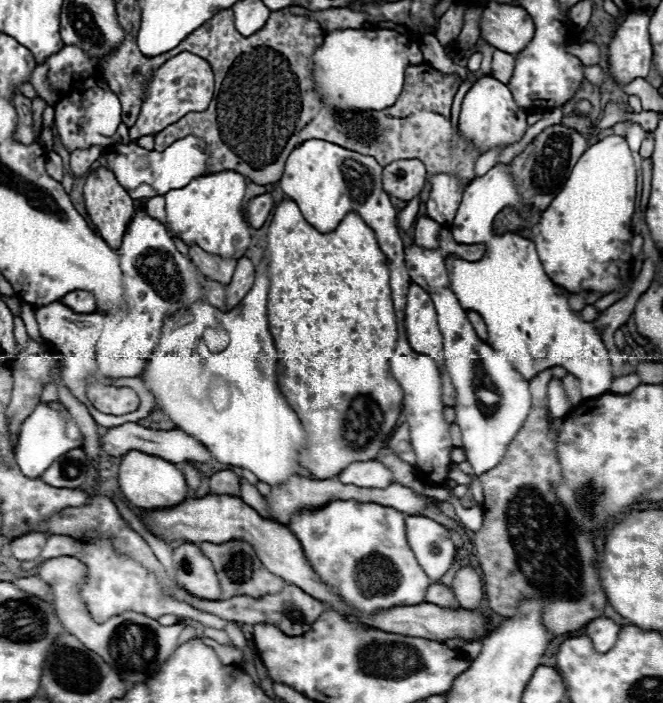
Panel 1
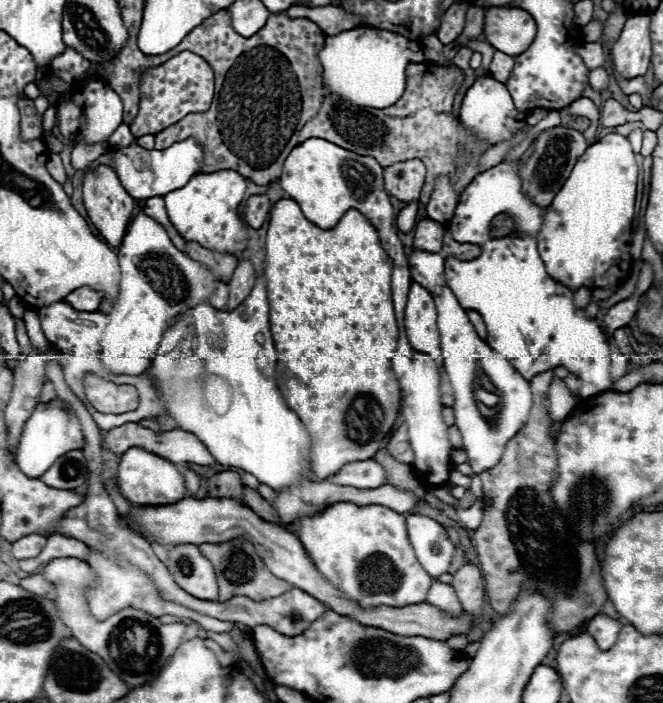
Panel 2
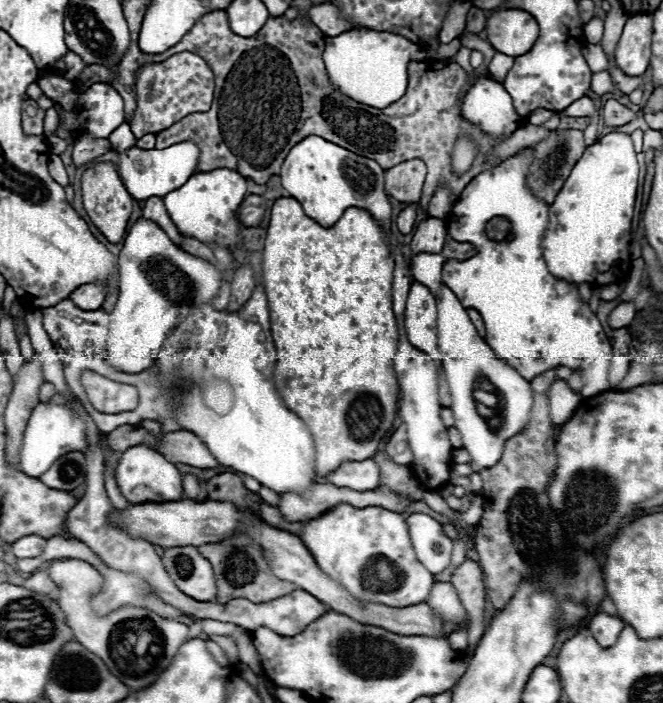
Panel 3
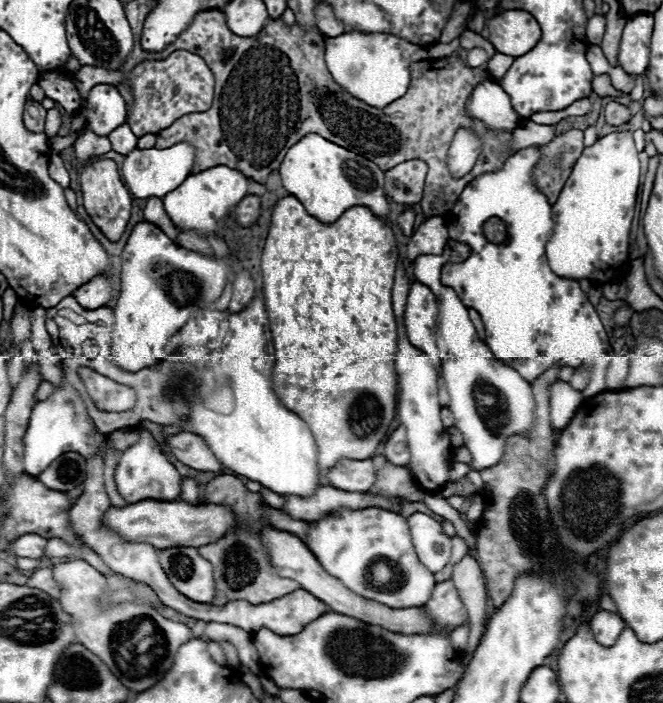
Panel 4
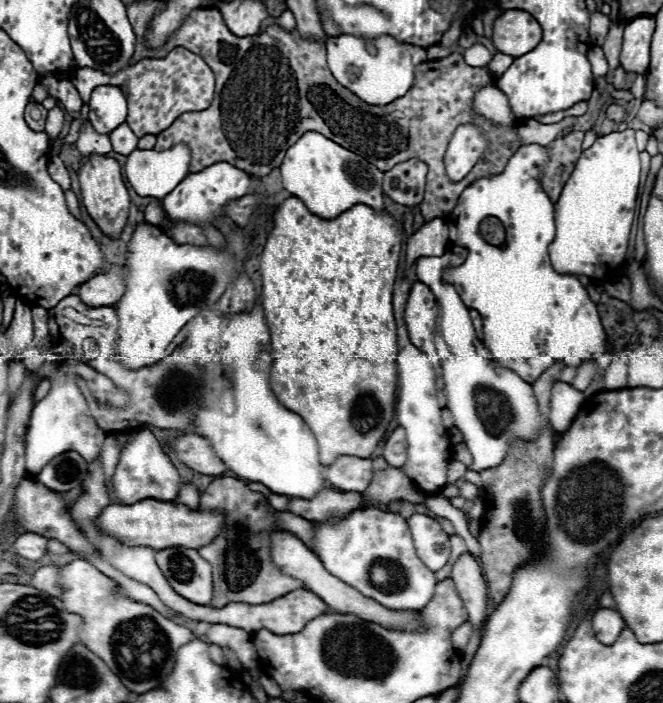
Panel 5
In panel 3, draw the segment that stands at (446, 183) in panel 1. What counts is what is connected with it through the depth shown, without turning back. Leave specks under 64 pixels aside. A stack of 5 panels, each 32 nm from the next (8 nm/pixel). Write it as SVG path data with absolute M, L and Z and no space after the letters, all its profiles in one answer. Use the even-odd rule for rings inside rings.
M440 186L440 190L436 190L436 194L434 194L432 202L430 202L430 210L428 212L430 212L430 216L444 220L444 218L450 216L452 206L454 206L454 200L450 198L448 190L444 186Z

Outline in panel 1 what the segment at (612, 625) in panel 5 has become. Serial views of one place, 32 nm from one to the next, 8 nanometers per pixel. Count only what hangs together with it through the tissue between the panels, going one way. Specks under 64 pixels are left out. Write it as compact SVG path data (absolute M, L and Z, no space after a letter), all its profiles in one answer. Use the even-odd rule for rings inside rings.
M594 618L592 622L588 622L586 626L586 634L592 638L594 642L594 648L598 652L608 652L614 644L616 644L616 638L618 638L618 632L620 632L620 624L616 624L614 620L610 618Z

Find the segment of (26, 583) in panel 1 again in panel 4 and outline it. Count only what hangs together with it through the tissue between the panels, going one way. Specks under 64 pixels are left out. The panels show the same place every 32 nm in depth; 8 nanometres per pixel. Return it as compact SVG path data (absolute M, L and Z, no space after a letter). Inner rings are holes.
M38 568L26 586L32 586L32 588L38 588L38 590L44 590L46 594L52 594L52 598L58 598L60 596L60 586L58 582L54 580L54 574L52 574L52 568Z

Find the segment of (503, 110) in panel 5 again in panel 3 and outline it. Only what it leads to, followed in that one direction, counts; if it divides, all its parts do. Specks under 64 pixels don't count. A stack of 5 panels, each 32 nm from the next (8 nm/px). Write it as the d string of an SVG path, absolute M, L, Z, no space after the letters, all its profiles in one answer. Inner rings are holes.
M480 78L478 84L468 92L464 106L464 118L472 124L480 124L490 136L510 136L524 124L524 118L516 114L510 94L504 86L492 78Z

